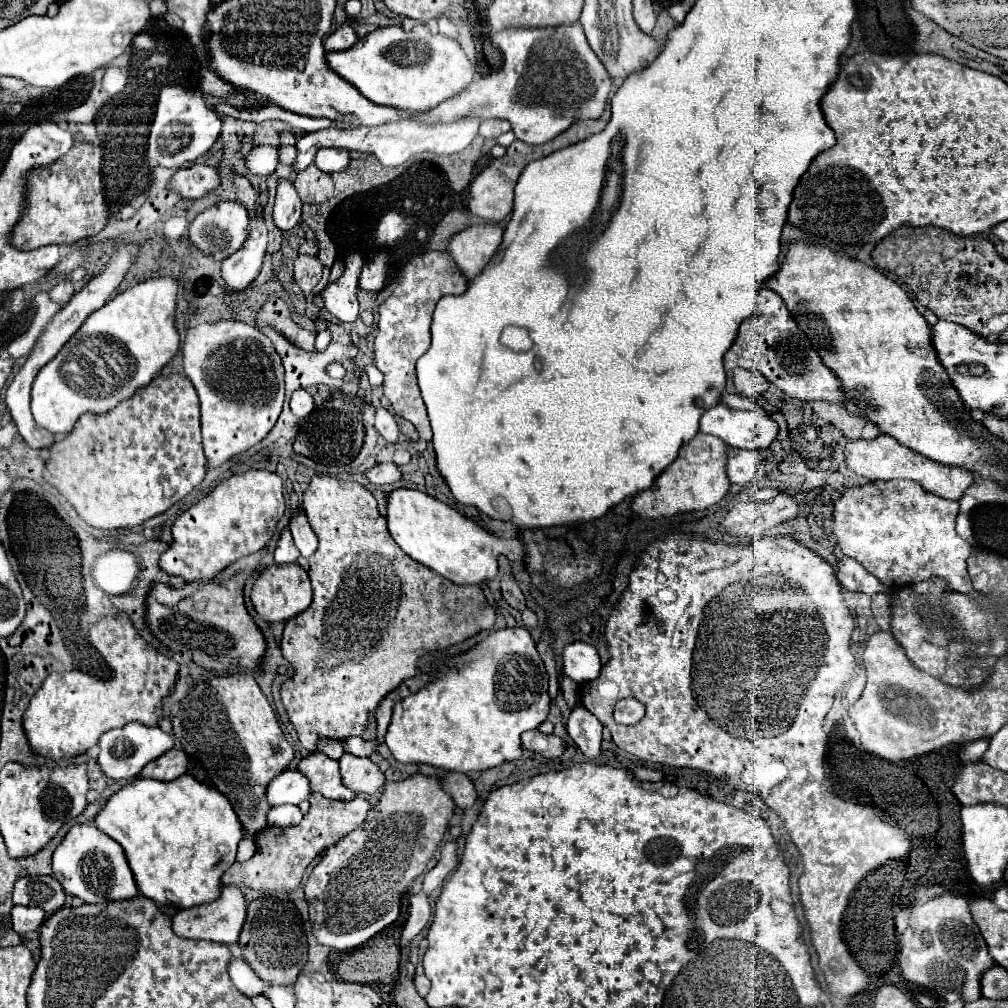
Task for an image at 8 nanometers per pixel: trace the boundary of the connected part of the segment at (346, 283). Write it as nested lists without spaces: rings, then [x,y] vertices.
[[[357,252],[349,254],[345,274],[321,292],[325,308],[341,322],[355,322],[357,320],[357,314],[359,314],[357,280],[359,280],[361,268],[363,268],[363,256]]]

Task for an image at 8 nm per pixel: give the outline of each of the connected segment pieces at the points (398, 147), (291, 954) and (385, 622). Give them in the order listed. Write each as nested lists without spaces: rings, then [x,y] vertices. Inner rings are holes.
[[[407,120],[405,124],[383,124],[383,126],[373,126],[373,128],[329,126],[329,128],[305,134],[297,140],[299,152],[297,152],[297,164],[293,164],[293,170],[295,172],[305,170],[315,160],[315,152],[323,146],[367,152],[367,154],[377,156],[377,160],[383,166],[399,166],[405,160],[409,160],[411,154],[419,154],[419,152],[455,154],[455,152],[465,150],[473,142],[473,138],[477,136],[477,130],[479,130],[479,120],[455,120],[453,124],[433,124],[433,128],[425,128],[425,124],[417,124],[415,120]]]
[[[259,898],[247,906],[247,918],[239,934],[239,948],[249,968],[267,984],[289,986],[301,974],[307,962],[307,938],[299,910],[281,898]]]
[[[315,476],[305,494],[303,494],[303,510],[307,514],[307,520],[313,528],[313,532],[317,534],[317,540],[319,540],[319,546],[315,550],[315,554],[309,558],[309,580],[311,580],[311,586],[313,586],[313,602],[311,606],[297,614],[293,620],[289,620],[285,624],[285,630],[283,630],[283,636],[281,636],[281,652],[283,652],[283,658],[289,660],[289,664],[295,668],[295,674],[291,680],[287,680],[283,686],[281,686],[281,702],[287,710],[287,716],[303,744],[305,750],[309,752],[315,752],[317,750],[317,742],[321,738],[325,740],[347,740],[349,736],[363,736],[363,732],[367,730],[367,724],[369,724],[369,714],[375,712],[377,704],[389,694],[393,692],[395,688],[399,688],[399,684],[407,678],[413,678],[417,674],[417,660],[427,654],[427,652],[437,652],[437,650],[443,650],[443,648],[449,648],[453,644],[459,644],[471,636],[475,636],[477,632],[481,630],[491,630],[493,624],[495,624],[495,610],[489,606],[483,590],[479,586],[457,586],[453,584],[451,580],[443,578],[441,574],[433,572],[431,568],[415,562],[413,558],[409,558],[397,544],[395,540],[389,536],[387,528],[385,528],[385,518],[379,514],[377,510],[377,502],[373,498],[373,494],[357,484],[357,482],[341,482],[341,480],[335,480],[335,478],[329,478],[329,476]]]

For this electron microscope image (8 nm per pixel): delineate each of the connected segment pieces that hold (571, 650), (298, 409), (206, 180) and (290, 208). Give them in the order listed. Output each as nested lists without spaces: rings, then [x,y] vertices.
[[[571,642],[563,648],[561,654],[561,670],[565,676],[575,680],[577,684],[595,680],[601,672],[601,660],[597,650],[585,642]]]
[[[295,390],[291,396],[291,412],[299,418],[307,416],[313,410],[313,396],[307,390]]]
[[[193,164],[175,172],[171,186],[185,198],[203,198],[205,194],[217,190],[221,184],[219,170],[207,164]]]
[[[279,178],[275,206],[273,206],[275,226],[281,230],[293,230],[299,218],[301,218],[301,198],[289,180]]]

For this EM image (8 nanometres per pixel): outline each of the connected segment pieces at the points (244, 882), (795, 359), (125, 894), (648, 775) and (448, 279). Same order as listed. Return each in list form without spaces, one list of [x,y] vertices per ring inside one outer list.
[[[321,794],[309,796],[311,808],[297,826],[267,826],[257,838],[257,852],[247,862],[235,862],[223,876],[223,884],[229,886],[249,886],[253,890],[295,890],[301,884],[305,868],[317,858],[325,848],[337,844],[347,832],[355,830],[367,816],[371,804],[363,796],[355,796],[351,802],[329,800]]]
[[[769,288],[759,290],[755,314],[739,326],[737,340],[725,354],[725,368],[733,370],[737,366],[759,370],[771,384],[775,384],[785,394],[797,400],[803,400],[803,402],[821,400],[821,402],[833,402],[841,406],[847,404],[841,392],[841,384],[837,382],[833,372],[829,372],[829,368],[821,364],[821,358],[809,346],[807,336],[799,330],[797,322],[785,308],[785,302],[781,300],[781,296],[777,296]]]
[[[93,822],[75,824],[53,852],[53,876],[65,894],[81,898],[85,904],[105,904],[113,900],[131,900],[139,894],[121,844],[101,832]]]
[[[635,766],[635,768],[633,768],[633,774],[635,774],[639,780],[647,780],[647,782],[659,782],[659,780],[663,780],[663,774],[661,774],[659,770],[645,768],[645,766]]]
[[[425,252],[411,256],[407,262],[399,266],[397,272],[397,284],[379,306],[379,320],[377,320],[377,336],[373,342],[375,348],[375,366],[383,372],[383,394],[389,398],[395,414],[409,420],[417,432],[419,438],[425,442],[431,442],[431,426],[427,418],[427,410],[423,404],[423,398],[419,394],[417,376],[415,376],[415,362],[421,354],[429,350],[429,324],[433,318],[435,304],[445,294],[463,294],[469,286],[469,280],[461,274],[457,264],[453,264],[453,258],[449,252]]]

